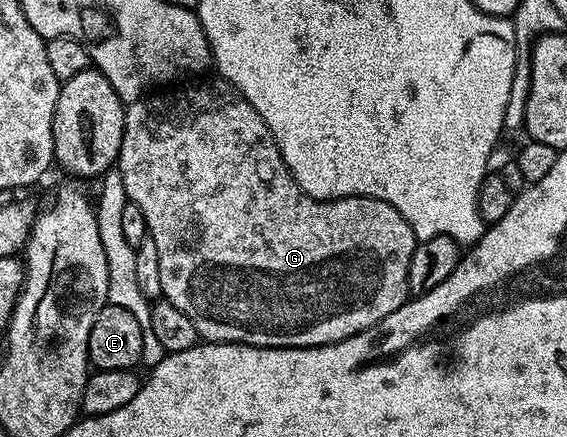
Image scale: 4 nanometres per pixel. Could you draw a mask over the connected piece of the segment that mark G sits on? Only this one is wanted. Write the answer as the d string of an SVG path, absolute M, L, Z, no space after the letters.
M200 83L197 87L184 86L188 85L180 85L163 93L152 93L137 103L127 104L118 170L128 194L128 202L142 209L142 217L146 217L148 226L148 238L158 245L163 298L182 309L182 313L194 321L194 329L201 340L210 343L245 343L251 347L321 347L378 326L383 319L390 317L390 313L408 302L410 257L418 240L398 209L386 205L386 201L361 195L327 201L310 197L297 185L290 169L284 164L282 153L266 121L262 121L260 114L233 87L215 87L212 83Z

